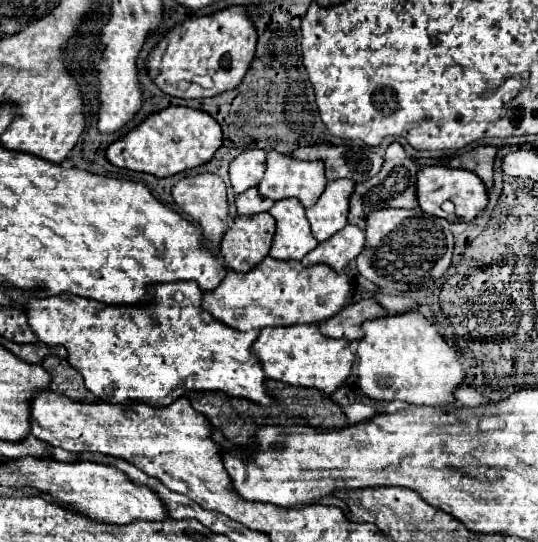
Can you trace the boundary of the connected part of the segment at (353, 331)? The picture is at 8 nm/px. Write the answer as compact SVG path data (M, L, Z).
M376 299L358 301L354 305L344 307L342 313L334 315L332 319L320 323L320 331L334 339L348 339L348 341L360 341L364 337L362 323L378 317L386 317L388 313Z

